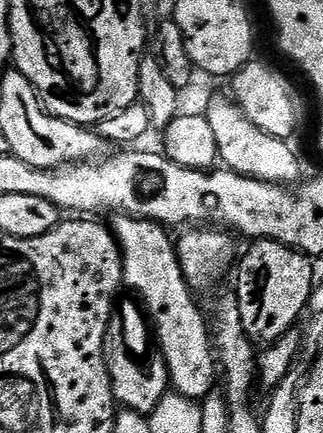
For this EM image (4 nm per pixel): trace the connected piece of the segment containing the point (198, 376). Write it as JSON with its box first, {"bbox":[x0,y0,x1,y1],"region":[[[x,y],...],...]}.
{"bbox":[110,215,218,398],"region":[[[116,215],[113,218],[110,228],[116,234],[120,256],[124,259],[124,285],[133,289],[131,292],[148,311],[168,364],[171,388],[183,397],[207,398],[213,392],[212,384],[216,379],[218,381],[214,337],[210,332],[209,322],[208,325],[204,322],[204,317],[192,298],[194,293],[180,266],[177,246],[168,238],[169,230],[159,221],[145,221],[127,215]]]}

